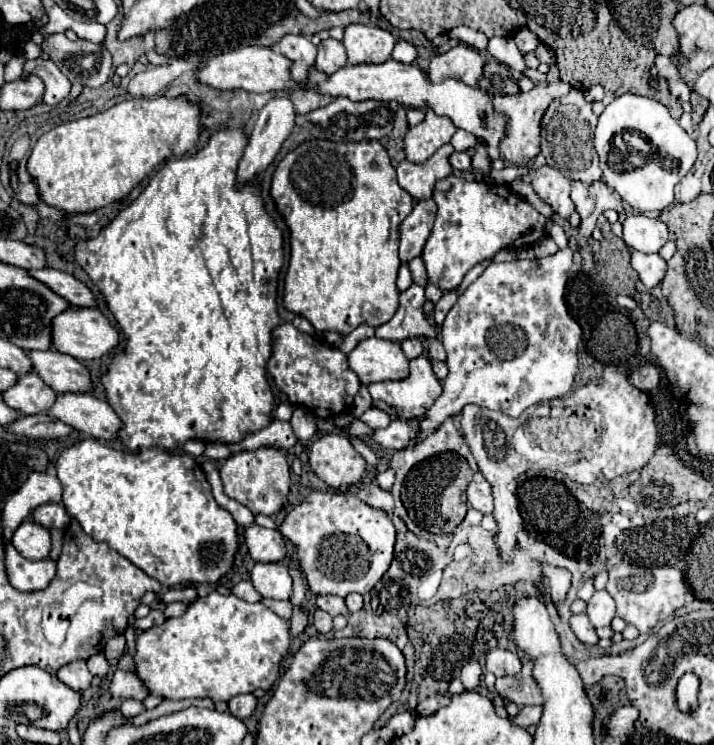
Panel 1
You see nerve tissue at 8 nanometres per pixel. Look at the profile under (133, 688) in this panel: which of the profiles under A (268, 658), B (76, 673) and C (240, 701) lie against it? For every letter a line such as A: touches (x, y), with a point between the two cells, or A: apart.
A: touches (142, 682)
B: apart
C: apart

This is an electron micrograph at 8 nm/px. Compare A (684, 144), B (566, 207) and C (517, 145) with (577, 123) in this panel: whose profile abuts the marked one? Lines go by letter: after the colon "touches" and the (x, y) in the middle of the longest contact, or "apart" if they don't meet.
A: touches (594, 145)
B: touches (560, 171)
C: touches (542, 117)

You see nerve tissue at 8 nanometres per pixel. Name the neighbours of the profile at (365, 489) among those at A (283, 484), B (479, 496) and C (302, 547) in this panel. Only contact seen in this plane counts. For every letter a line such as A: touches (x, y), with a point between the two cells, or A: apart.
A: apart
B: apart
C: touches (370, 506)

